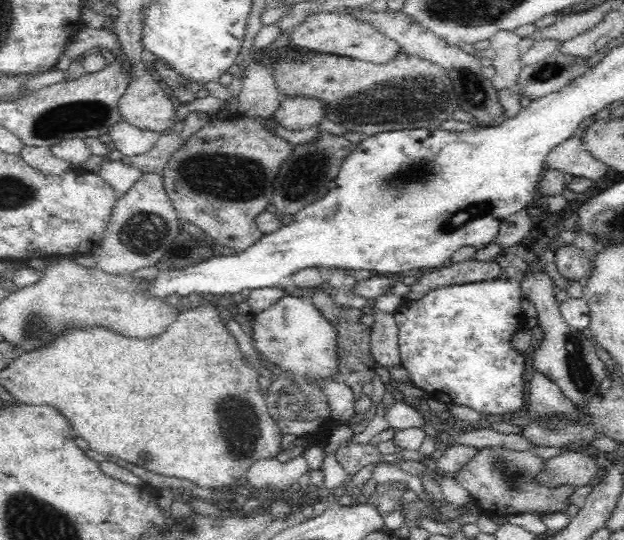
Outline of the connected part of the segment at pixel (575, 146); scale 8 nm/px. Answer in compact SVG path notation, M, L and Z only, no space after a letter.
M574 135L545 155L543 167L593 181L603 178L608 171L608 166L595 159Z

